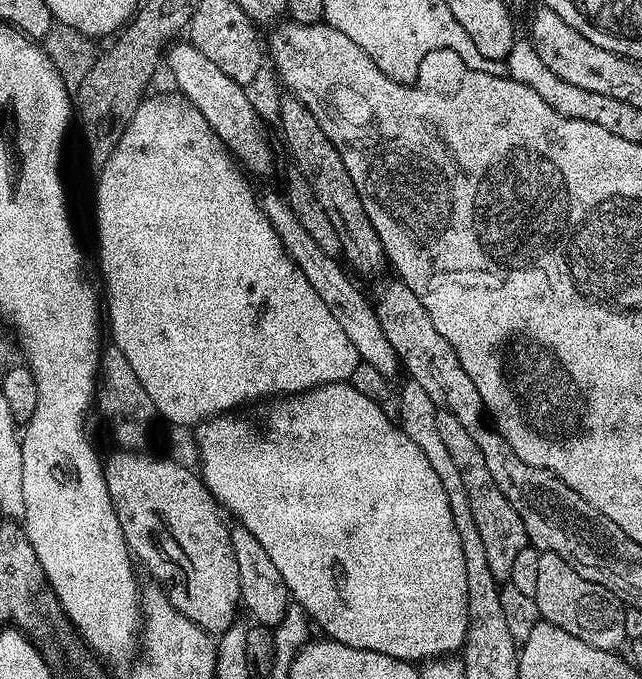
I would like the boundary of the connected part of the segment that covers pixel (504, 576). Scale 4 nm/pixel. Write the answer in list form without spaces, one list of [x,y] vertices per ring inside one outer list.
[[[443,410],[437,411],[438,434],[442,434],[442,443],[450,458],[454,458],[454,466],[458,466],[458,474],[462,474],[462,486],[466,486],[466,498],[470,498],[470,514],[474,514],[474,526],[478,526],[478,534],[482,534],[482,547],[486,549],[486,563],[490,566],[490,574],[498,582],[508,582],[511,578],[513,563],[523,548],[529,547],[526,526],[522,526],[522,518],[518,518],[518,510],[510,506],[506,494],[498,490],[498,482],[490,474],[486,466],[486,458],[482,450],[478,450],[478,442],[470,438],[466,426],[458,422],[454,414]]]

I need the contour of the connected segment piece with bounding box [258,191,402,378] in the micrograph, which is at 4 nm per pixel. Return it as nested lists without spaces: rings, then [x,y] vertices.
[[[279,191],[268,192],[265,196],[261,195],[258,203],[260,209],[266,214],[270,226],[274,226],[285,254],[302,270],[306,282],[310,282],[310,286],[314,286],[314,294],[318,294],[318,298],[322,298],[322,306],[326,306],[326,310],[330,310],[330,314],[334,314],[334,318],[338,318],[338,326],[342,326],[346,338],[350,338],[350,346],[354,346],[361,361],[374,366],[374,370],[378,370],[378,374],[389,378],[395,377],[395,372],[399,373],[402,368],[400,359],[397,358],[394,346],[390,346],[390,341],[382,331],[373,301],[369,297],[368,300],[364,297],[363,290],[351,280],[353,277],[346,271],[345,265],[325,254],[314,242],[314,239],[310,238],[306,226],[302,226],[302,222],[298,222],[298,214],[294,214],[294,210]]]

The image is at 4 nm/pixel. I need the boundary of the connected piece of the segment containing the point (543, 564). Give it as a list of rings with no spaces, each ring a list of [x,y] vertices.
[[[541,552],[538,563],[538,586],[535,598],[538,602],[538,610],[543,623],[558,626],[562,630],[574,634],[574,638],[578,638],[595,648],[616,650],[619,649],[619,644],[623,645],[625,643],[626,618],[624,617],[624,609],[626,605],[616,593],[609,588],[603,588],[586,578],[582,578],[578,574],[578,570],[571,568],[562,557],[553,552]]]

